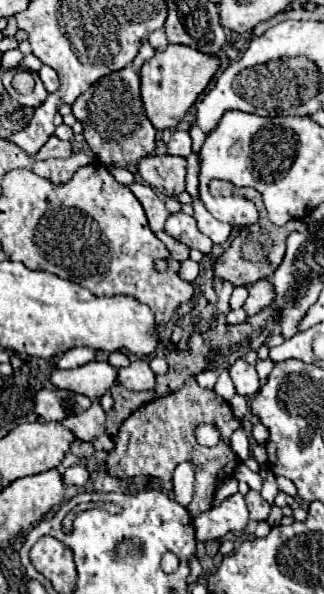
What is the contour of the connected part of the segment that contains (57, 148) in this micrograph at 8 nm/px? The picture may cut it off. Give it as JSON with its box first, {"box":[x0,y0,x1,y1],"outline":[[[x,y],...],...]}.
{"box":[34,136,72,160],"outline":[[[50,136],[48,142],[38,150],[38,154],[34,158],[38,158],[38,160],[46,160],[46,158],[70,158],[70,154],[72,154],[70,142],[62,142],[56,136]]]}

